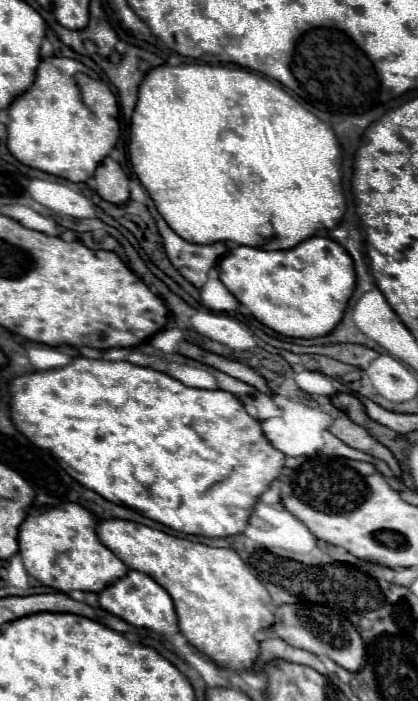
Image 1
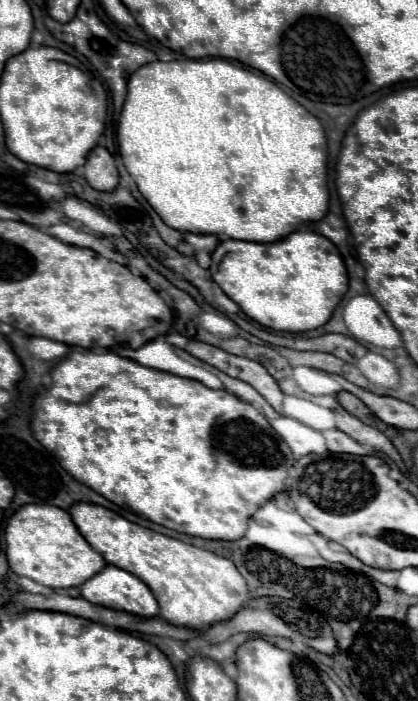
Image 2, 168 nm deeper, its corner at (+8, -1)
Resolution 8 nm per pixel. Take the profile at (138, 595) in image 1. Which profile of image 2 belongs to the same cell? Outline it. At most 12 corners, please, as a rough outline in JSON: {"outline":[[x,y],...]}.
{"outline":[[105,565],[79,589],[95,605],[155,617],[139,577]]}

